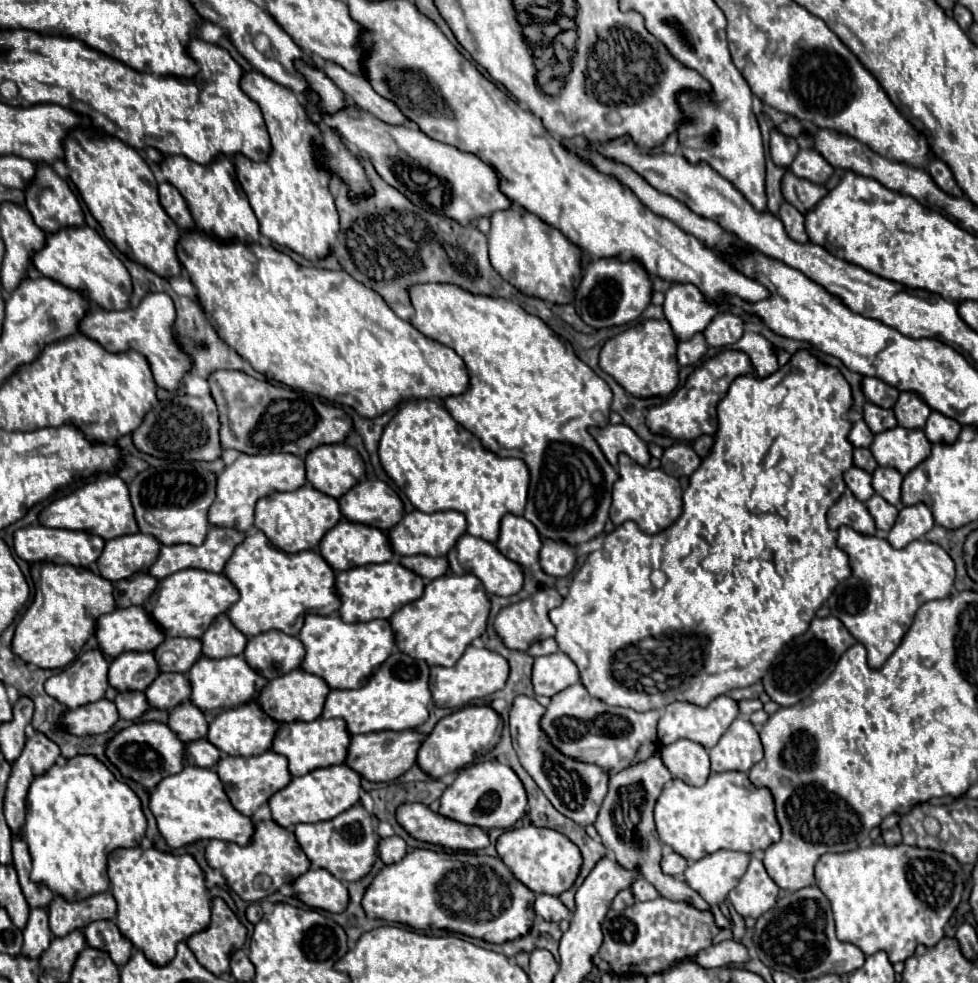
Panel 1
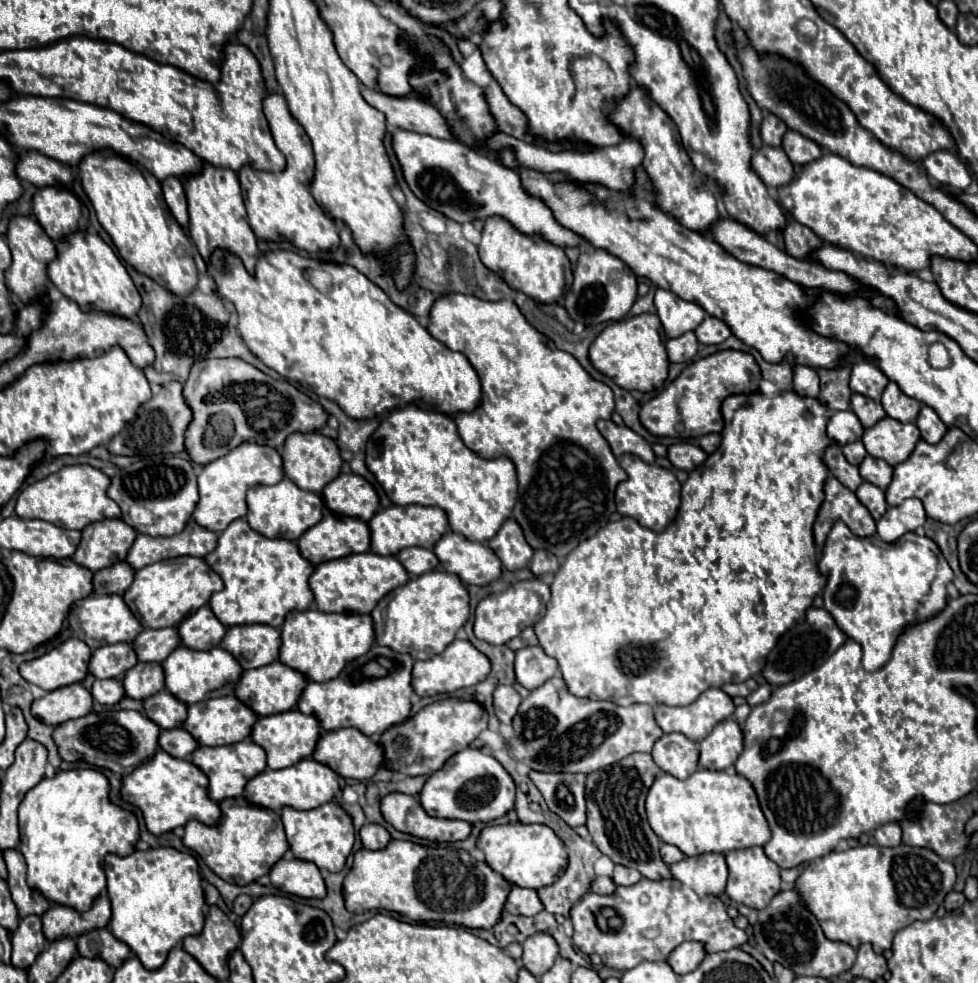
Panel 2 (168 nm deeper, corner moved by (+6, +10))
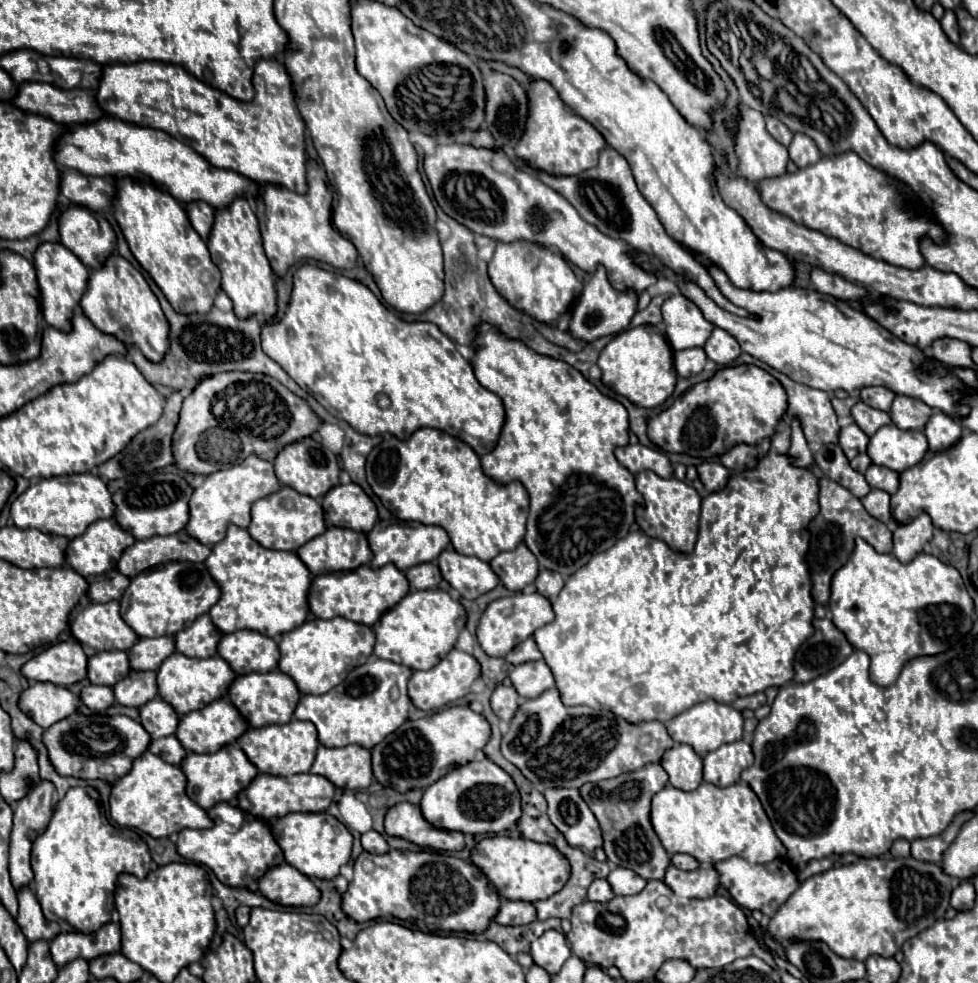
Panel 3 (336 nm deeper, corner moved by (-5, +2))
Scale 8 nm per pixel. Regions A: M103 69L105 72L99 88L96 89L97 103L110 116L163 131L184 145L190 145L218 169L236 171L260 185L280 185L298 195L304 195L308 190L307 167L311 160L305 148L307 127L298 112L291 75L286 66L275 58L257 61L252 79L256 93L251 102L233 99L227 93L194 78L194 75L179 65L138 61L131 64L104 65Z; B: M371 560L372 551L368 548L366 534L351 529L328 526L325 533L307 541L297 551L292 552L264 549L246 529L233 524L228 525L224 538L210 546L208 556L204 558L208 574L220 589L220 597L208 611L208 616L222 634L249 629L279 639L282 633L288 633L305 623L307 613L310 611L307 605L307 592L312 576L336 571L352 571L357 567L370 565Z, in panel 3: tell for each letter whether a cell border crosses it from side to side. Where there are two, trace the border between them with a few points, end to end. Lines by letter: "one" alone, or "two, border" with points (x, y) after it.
A: one
B: two, border (293, 552), (303, 563), (312, 575)

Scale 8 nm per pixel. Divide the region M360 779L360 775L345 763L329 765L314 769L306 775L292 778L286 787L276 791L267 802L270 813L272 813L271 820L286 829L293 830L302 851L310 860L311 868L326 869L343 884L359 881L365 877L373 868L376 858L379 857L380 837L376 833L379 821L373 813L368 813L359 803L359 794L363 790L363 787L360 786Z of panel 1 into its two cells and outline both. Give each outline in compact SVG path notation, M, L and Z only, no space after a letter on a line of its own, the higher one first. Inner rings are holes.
M345 763L321 767L306 775L294 777L286 787L276 791L268 799L267 805L272 813L271 820L286 829L293 830L298 823L318 823L318 821L334 819L346 809L359 803L359 794L363 790L360 779L360 775Z
M360 803L346 809L334 819L318 823L298 823L293 828L296 840L308 860L311 868L326 869L336 879L345 882L359 881L367 875L378 855L380 837L377 831L379 821L373 813L368 813Z

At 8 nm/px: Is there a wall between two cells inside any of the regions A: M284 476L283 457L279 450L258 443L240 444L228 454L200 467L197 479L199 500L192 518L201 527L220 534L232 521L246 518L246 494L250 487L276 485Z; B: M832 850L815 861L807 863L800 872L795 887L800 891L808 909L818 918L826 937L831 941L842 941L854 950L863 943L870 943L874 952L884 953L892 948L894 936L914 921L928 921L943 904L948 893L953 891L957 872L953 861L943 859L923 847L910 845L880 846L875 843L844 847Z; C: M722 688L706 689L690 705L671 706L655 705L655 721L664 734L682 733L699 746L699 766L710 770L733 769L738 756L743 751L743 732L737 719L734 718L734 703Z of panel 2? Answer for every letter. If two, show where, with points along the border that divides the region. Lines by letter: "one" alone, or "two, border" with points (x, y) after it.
A: one
B: one
C: two, border (732, 716), (730, 715), (720, 720), (698, 744)

